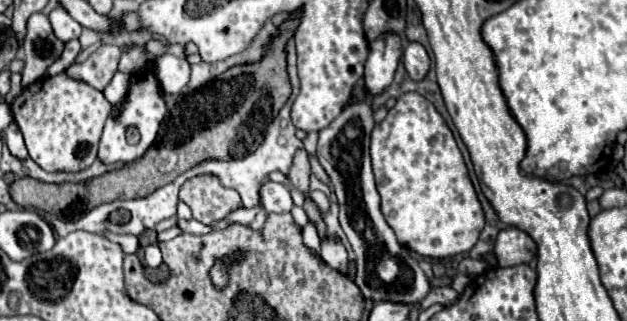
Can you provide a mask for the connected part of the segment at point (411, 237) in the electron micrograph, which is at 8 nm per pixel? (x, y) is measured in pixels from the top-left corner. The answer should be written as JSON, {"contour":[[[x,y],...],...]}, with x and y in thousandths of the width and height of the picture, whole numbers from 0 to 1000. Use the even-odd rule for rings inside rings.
{"contour":[[[668,290],[640,296],[630,333],[620,340],[614,377],[608,389],[598,389],[592,414],[592,502],[601,595],[608,607],[608,657],[640,763],[675,801],[710,807],[729,788],[742,788],[761,757],[770,713],[770,645],[761,620],[748,533],[719,402],[678,302],[671,302]]]}

